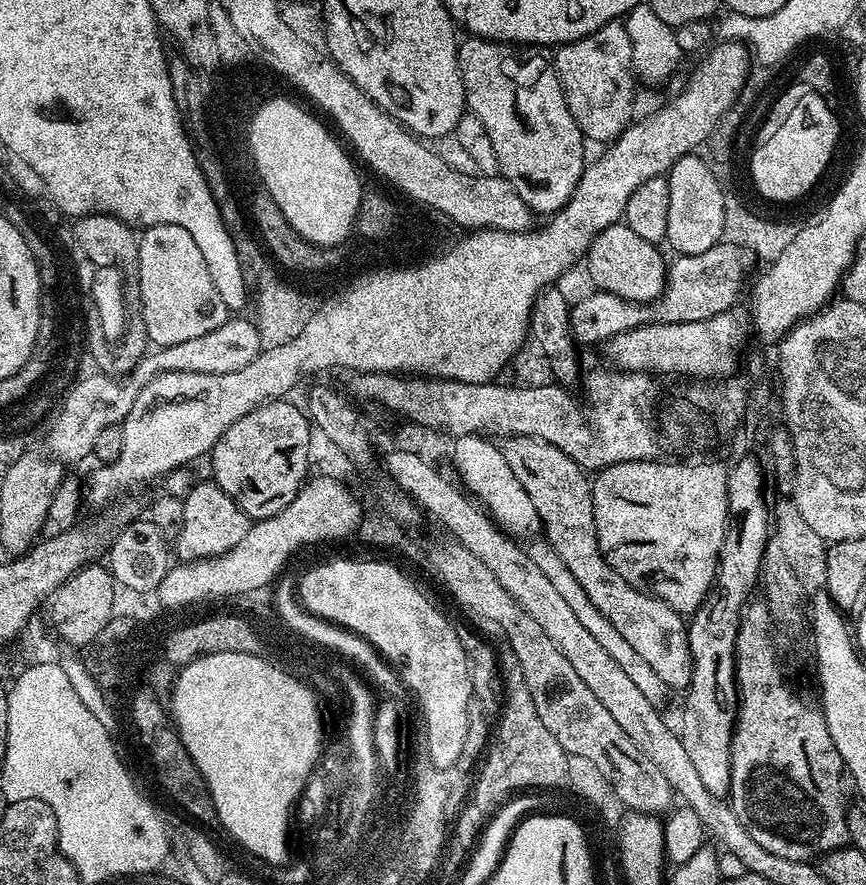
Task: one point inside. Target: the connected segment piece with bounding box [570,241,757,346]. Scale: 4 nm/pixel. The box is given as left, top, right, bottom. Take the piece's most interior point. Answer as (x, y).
(710, 283)

